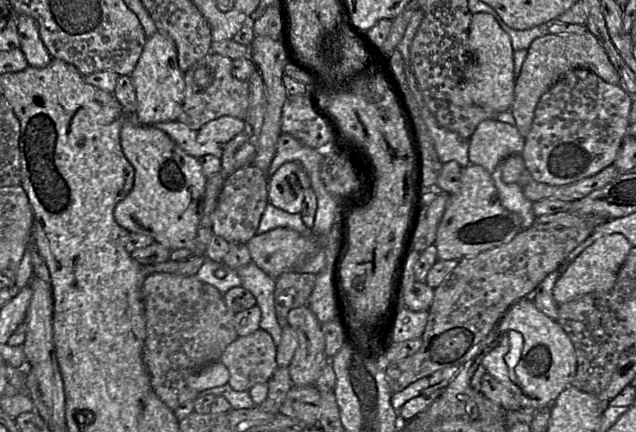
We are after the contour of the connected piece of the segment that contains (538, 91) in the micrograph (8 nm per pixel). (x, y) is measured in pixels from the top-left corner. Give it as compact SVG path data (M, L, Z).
M590 32L552 34L536 38L528 47L526 58L516 76L514 87L514 101L510 112L514 118L514 125L523 137L526 137L534 118L536 106L545 92L567 72L585 68L594 72L609 84L618 84L619 75L611 63L604 47Z

